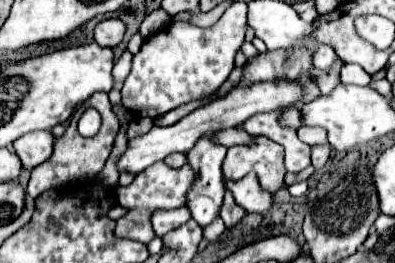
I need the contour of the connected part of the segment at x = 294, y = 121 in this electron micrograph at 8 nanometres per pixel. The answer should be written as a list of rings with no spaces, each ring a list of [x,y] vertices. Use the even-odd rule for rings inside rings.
[[[286,108],[282,114],[280,114],[280,124],[284,128],[298,128],[302,124],[302,118],[300,118],[300,110],[296,108]]]

